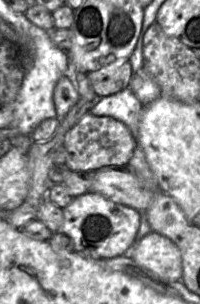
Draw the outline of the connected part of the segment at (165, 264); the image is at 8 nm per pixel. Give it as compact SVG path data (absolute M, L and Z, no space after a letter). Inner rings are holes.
M150 232L145 235L140 241L132 246L130 254L125 254L125 256L130 256L140 268L150 273L150 275L157 280L162 282L174 282L182 279L182 256L180 249L169 238L157 232Z

